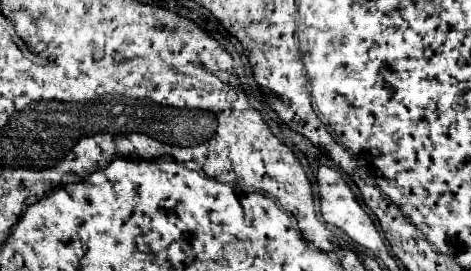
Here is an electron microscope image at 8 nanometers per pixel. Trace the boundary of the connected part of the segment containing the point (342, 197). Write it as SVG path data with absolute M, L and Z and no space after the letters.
M320 166L316 178L318 178L318 188L320 188L320 210L322 210L324 222L342 228L356 244L360 244L360 246L364 246L376 254L384 246L384 242L382 242L376 226L374 226L372 218L362 210L362 206L358 204L356 196L350 190L350 186L342 178L342 174L332 166Z

